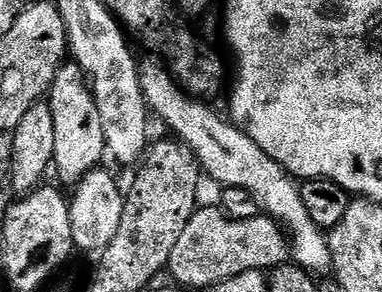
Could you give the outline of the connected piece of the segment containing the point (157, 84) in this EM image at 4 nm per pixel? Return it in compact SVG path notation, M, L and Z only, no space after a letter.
M151 60L155 62L138 63L140 92L144 96L148 111L152 115L155 114L168 126L170 133L174 135L178 141L183 142L195 154L195 159L199 161L199 169L204 175L207 174L215 182L220 182L220 187L241 188L245 192L249 192L249 196L253 196L253 200L259 205L260 211L266 217L275 219L280 226L283 227L291 247L291 258L294 265L301 267L312 276L323 276L319 274L328 273L331 270L331 253L329 252L329 244L327 243L327 234L320 230L317 224L313 224L313 216L309 216L309 212L305 209L305 204L301 204L301 196L299 195L299 186L296 179L284 170L283 165L275 162L265 153L263 149L257 145L253 139L246 134L244 130L236 126L234 122L223 118L215 110L210 110L204 101L192 98L187 95L179 83L172 78L171 73L167 71L167 67L162 61Z

